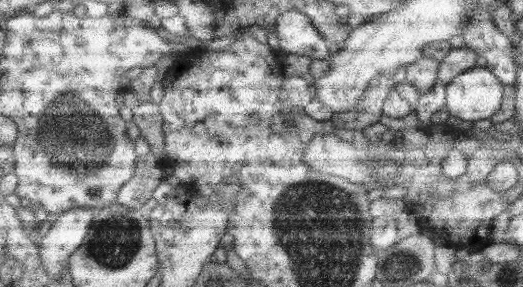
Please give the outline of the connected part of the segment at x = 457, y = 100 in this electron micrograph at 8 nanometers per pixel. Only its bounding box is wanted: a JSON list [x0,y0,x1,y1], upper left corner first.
[446,67,502,121]

